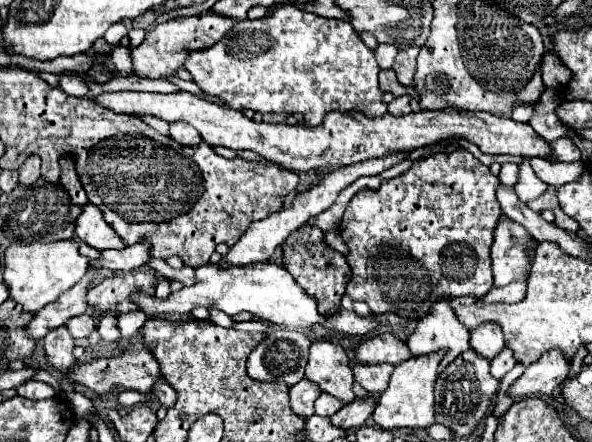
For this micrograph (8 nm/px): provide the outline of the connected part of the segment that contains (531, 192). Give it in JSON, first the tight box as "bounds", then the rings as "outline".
{"bounds":[514,158,548,202],"outline":[[[524,158],[518,166],[520,166],[520,174],[518,174],[518,182],[516,182],[516,186],[514,186],[518,198],[524,200],[524,202],[538,198],[538,196],[548,188],[548,184],[544,184],[544,182],[534,174],[528,158]]]}

